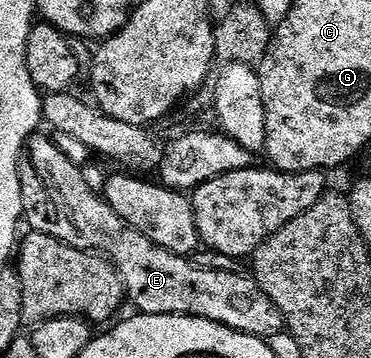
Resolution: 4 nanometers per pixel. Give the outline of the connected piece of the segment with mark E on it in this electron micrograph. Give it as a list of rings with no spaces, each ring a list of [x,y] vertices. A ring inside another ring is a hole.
[[[43,132],[28,137],[26,157],[20,164],[23,217],[31,229],[56,237],[70,248],[99,252],[114,267],[119,285],[124,285],[128,298],[144,316],[191,316],[218,322],[220,300],[226,300],[226,290],[232,296],[246,294],[248,276],[240,272],[208,270],[203,274],[187,257],[171,254],[156,246],[146,236],[125,226],[123,220],[108,207],[99,193],[84,182],[83,169],[71,162]]]

